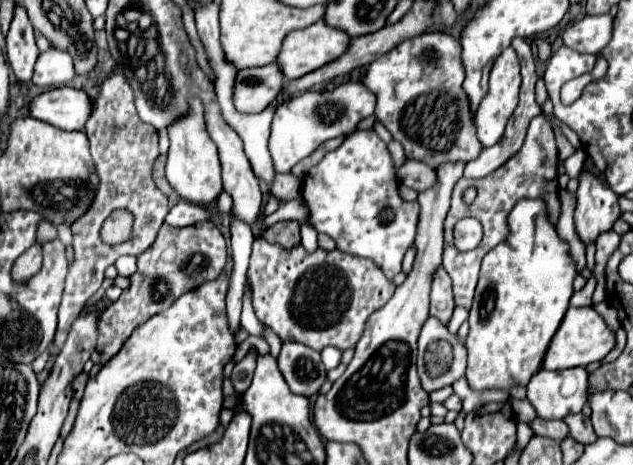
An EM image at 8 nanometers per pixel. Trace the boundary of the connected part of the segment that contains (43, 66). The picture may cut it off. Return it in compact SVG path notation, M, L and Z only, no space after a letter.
M51 45L45 53L39 55L35 63L33 83L43 87L61 87L67 81L71 81L73 75L75 75L75 69L73 69L71 55Z

